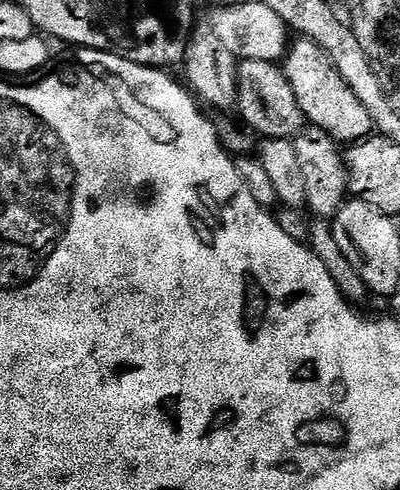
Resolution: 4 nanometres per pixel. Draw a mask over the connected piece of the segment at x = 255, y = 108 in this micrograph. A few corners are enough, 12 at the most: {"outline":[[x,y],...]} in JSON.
{"outline":[[238,64],[235,109],[265,139],[307,125],[284,72]]}

